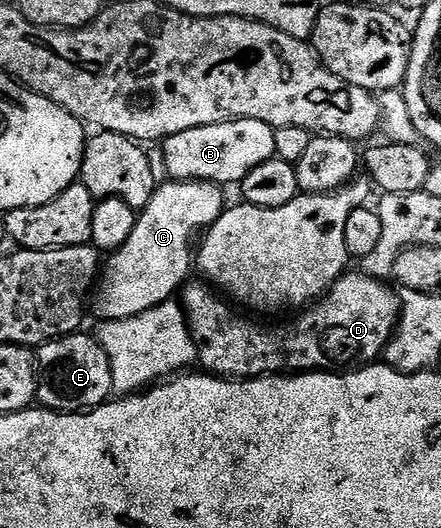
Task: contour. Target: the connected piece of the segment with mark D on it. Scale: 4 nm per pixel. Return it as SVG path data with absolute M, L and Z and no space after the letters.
M364 271L346 272L324 297L298 316L302 317L298 319L294 329L264 329L263 326L240 317L233 313L234 306L224 296L218 295L201 279L190 280L180 290L179 304L185 310L200 368L212 376L248 379L285 375L290 371L352 371L363 365L374 364L384 354L387 343L393 337L399 316L399 297L396 292L393 294L389 287L386 282L367 276Z

